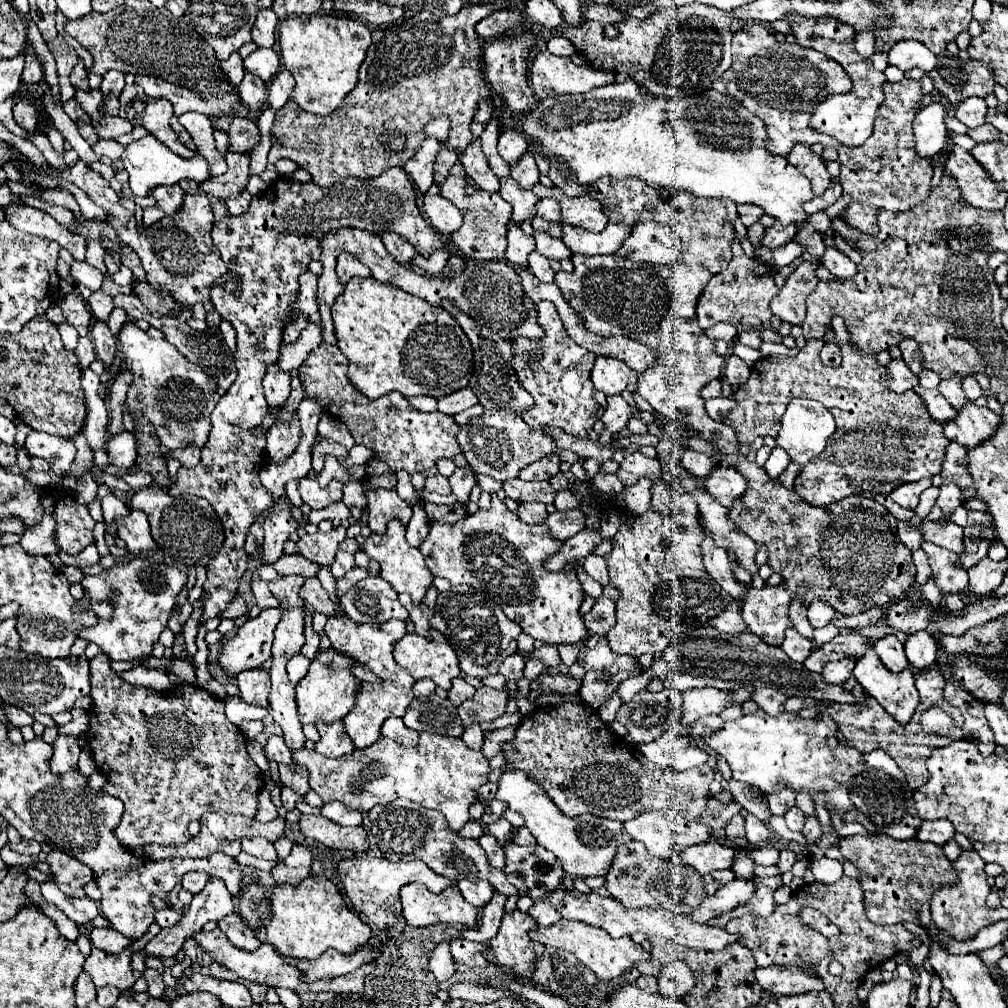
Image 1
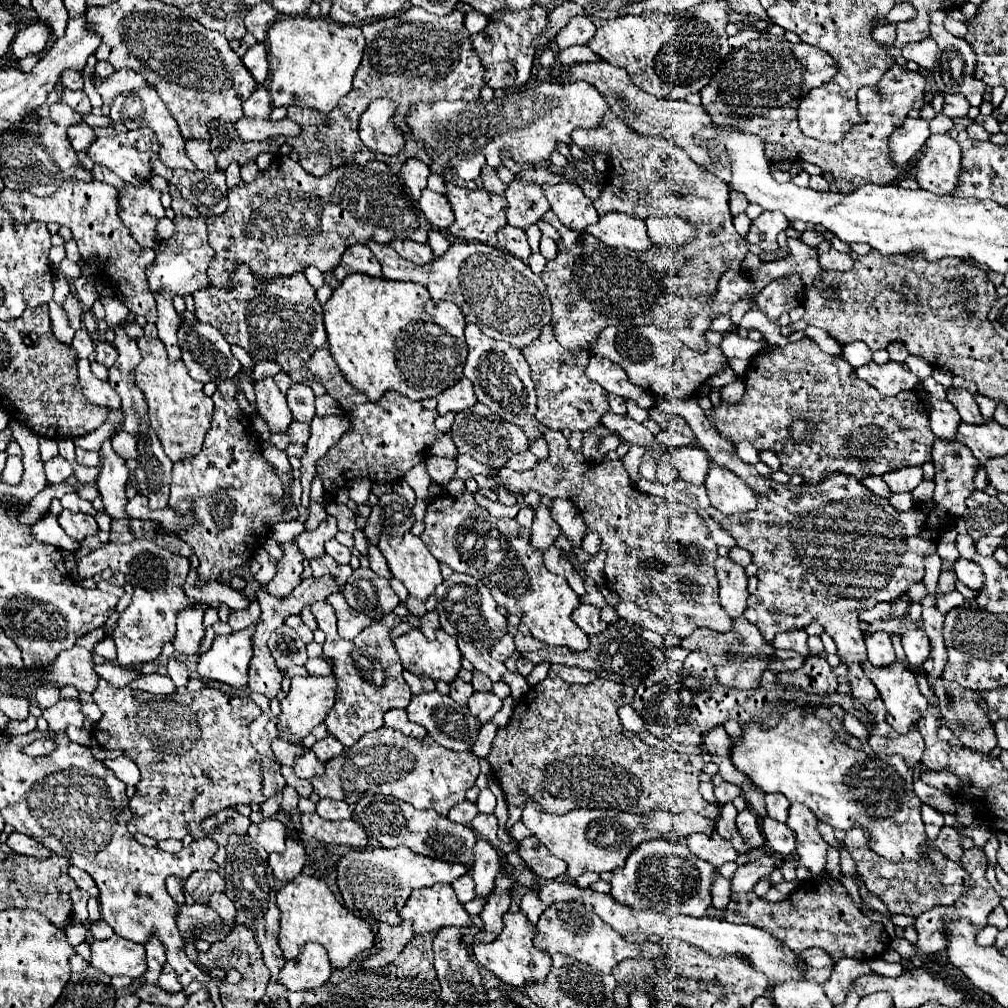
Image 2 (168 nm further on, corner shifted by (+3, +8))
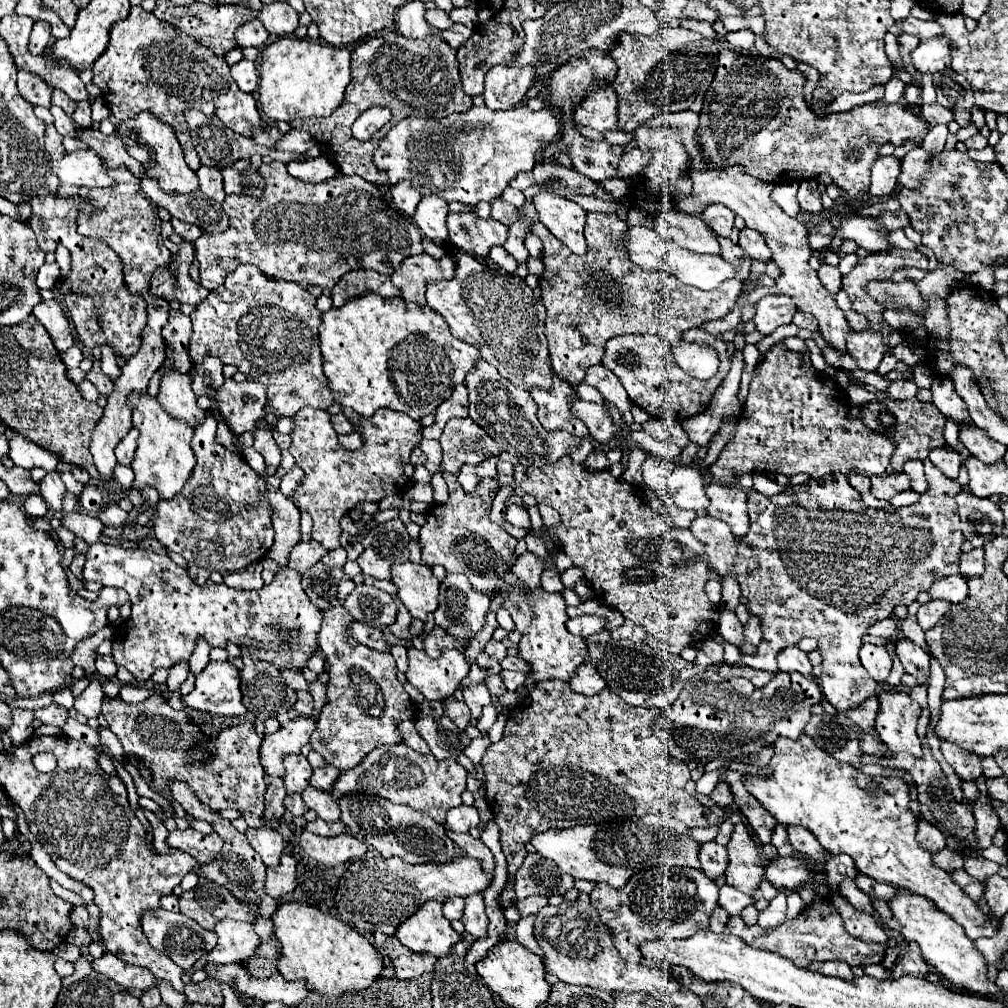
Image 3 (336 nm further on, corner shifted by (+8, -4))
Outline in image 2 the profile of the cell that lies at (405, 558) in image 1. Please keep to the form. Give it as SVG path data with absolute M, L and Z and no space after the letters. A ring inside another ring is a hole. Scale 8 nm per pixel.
M405 533L403 537L385 535L385 537L379 539L379 549L381 549L383 557L387 559L391 575L403 581L403 585L407 587L407 591L409 591L411 597L427 601L427 597L443 581L441 571L439 571L439 561L431 555L431 551L427 549L427 545L419 537L413 537L411 533Z

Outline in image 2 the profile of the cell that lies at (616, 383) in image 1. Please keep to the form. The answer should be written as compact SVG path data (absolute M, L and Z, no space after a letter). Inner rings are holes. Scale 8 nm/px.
M591 355L591 361L589 361L585 373L591 381L597 381L605 391L615 393L623 399L633 399L643 409L649 409L655 403L653 395L649 395L645 389L639 389L635 383L631 383L627 373L623 371L623 367L619 367L617 363L609 361L609 359Z

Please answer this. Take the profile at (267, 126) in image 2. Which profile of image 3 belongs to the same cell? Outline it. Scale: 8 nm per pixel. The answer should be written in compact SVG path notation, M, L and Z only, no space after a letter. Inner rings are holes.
M292 129L290 133L282 135L282 141L278 141L276 149L286 149L294 153L308 153L316 145L314 137L310 137L308 131L304 129Z

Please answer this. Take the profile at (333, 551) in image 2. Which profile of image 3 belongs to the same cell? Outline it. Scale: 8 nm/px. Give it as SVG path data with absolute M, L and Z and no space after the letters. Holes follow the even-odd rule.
M338 547L338 549L328 551L328 553L322 557L322 563L330 565L330 567L342 567L342 565L346 563L346 551L344 551L344 547Z

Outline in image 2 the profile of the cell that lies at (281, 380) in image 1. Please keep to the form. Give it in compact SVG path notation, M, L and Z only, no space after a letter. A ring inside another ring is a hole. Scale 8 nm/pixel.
M271 377L263 381L255 381L255 397L257 397L257 409L261 417L269 423L269 427L275 433L285 431L293 421L293 415L287 407L285 395L279 391L279 387Z

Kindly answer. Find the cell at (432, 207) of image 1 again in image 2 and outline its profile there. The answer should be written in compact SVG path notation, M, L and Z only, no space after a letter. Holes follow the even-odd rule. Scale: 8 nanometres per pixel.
M423 189L419 197L419 207L425 213L427 221L437 229L447 229L453 221L453 209L445 195L435 193L431 189Z

